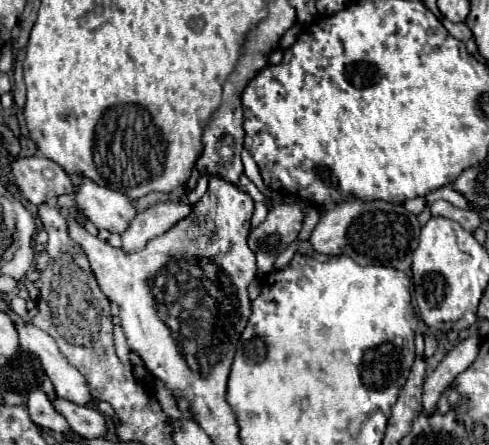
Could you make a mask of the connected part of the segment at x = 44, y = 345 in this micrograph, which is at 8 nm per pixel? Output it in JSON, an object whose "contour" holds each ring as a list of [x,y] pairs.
{"contour":[[[32,323],[16,325],[16,329],[18,329],[18,335],[20,335],[22,349],[30,351],[38,357],[42,369],[52,379],[56,393],[64,399],[70,399],[72,403],[88,405],[92,401],[92,395],[90,395],[86,379],[58,351],[54,339],[48,333],[36,329]]]}

